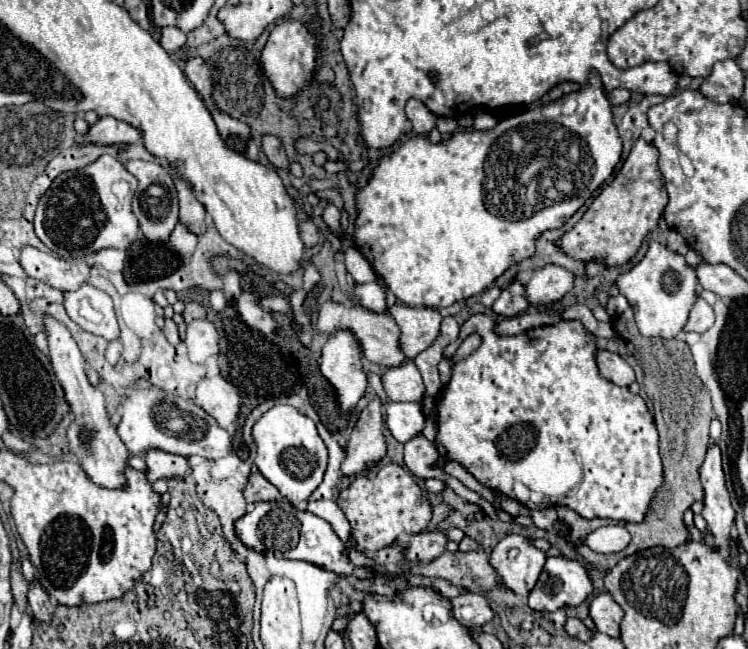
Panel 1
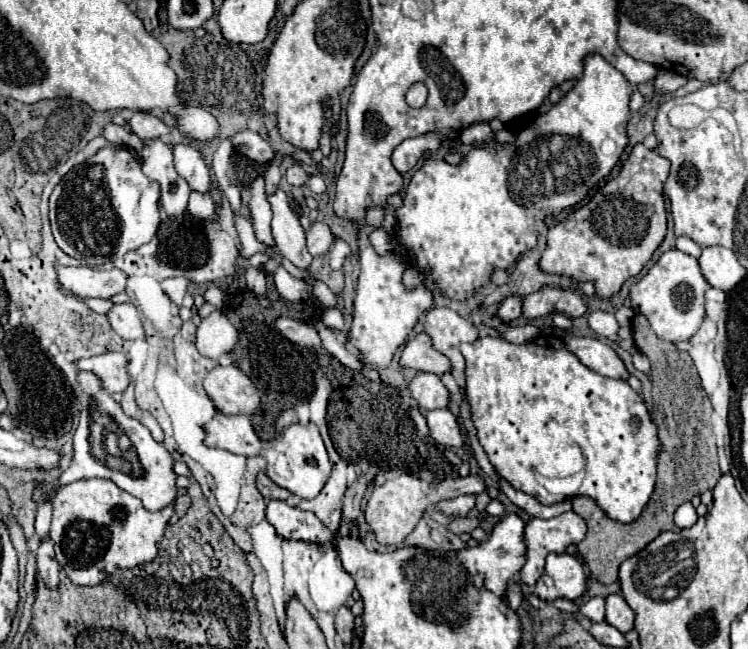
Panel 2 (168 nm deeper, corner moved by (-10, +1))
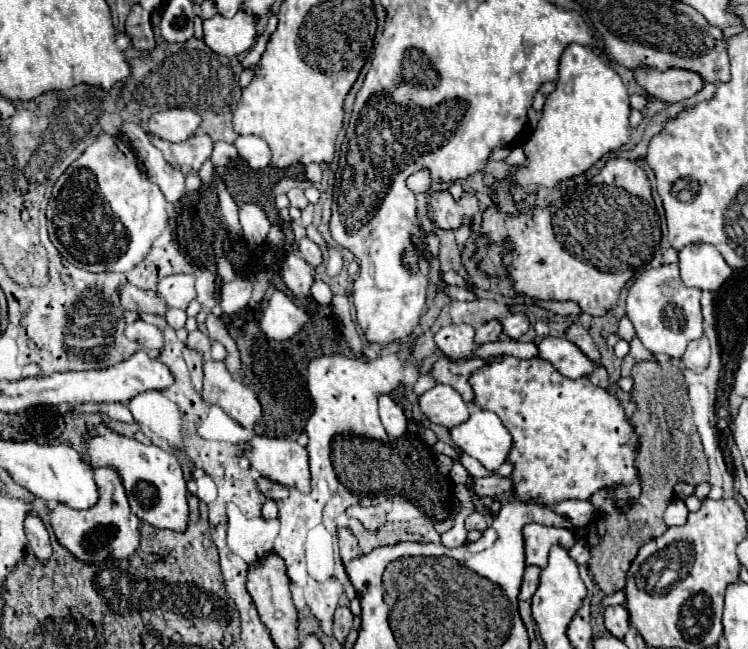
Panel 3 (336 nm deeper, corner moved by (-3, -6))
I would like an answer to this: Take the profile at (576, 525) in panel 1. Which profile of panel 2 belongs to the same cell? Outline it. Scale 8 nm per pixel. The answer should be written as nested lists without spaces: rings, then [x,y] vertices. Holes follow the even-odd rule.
[[[635,314],[633,322],[633,338],[649,362],[651,362],[651,382],[653,382],[653,422],[657,426],[661,448],[657,452],[657,482],[641,516],[629,524],[621,524],[611,520],[589,496],[575,496],[573,510],[583,516],[587,522],[587,536],[579,542],[579,556],[583,556],[585,564],[589,566],[591,574],[601,584],[613,584],[619,580],[619,566],[623,560],[631,558],[639,550],[643,550],[651,540],[655,540],[661,532],[671,530],[677,532],[679,528],[673,522],[673,512],[679,504],[691,500],[695,494],[703,494],[711,490],[721,472],[717,460],[717,446],[715,436],[711,432],[711,402],[701,388],[699,374],[691,362],[691,356],[683,350],[677,350],[675,344],[663,342],[651,330],[647,318],[643,314]]]

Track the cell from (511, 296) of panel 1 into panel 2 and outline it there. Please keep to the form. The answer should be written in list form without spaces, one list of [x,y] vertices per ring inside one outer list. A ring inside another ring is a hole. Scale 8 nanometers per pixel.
[[[509,296],[509,298],[505,298],[503,302],[501,302],[501,306],[499,306],[499,310],[497,310],[497,318],[501,320],[501,322],[505,322],[505,324],[509,324],[511,320],[515,320],[515,318],[519,318],[521,316],[521,298],[517,298],[517,296]]]

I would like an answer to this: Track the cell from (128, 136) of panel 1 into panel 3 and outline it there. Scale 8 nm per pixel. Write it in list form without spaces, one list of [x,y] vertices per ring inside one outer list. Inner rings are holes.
[[[168,109],[162,113],[154,113],[148,119],[146,131],[164,139],[164,141],[184,141],[200,125],[200,117],[188,109]]]

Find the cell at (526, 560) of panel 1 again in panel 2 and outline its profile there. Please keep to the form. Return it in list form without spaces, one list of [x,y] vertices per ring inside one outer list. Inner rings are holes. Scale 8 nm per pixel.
[[[565,512],[551,520],[531,518],[525,526],[527,562],[521,568],[521,580],[533,588],[545,572],[545,558],[551,552],[565,552],[567,546],[579,544],[587,534],[585,520],[575,512]]]

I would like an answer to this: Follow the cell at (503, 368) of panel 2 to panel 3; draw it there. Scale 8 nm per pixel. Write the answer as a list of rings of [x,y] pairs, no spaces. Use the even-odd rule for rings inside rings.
[[[510,355],[492,359],[488,365],[474,371],[468,383],[474,389],[472,403],[484,411],[496,413],[514,439],[508,461],[514,465],[510,479],[516,499],[534,499],[540,505],[554,505],[566,499],[590,499],[596,491],[610,489],[616,505],[624,509],[640,495],[640,473],[636,469],[640,437],[628,421],[620,399],[608,389],[594,385],[590,379],[562,377],[552,363],[540,357],[516,359]]]

